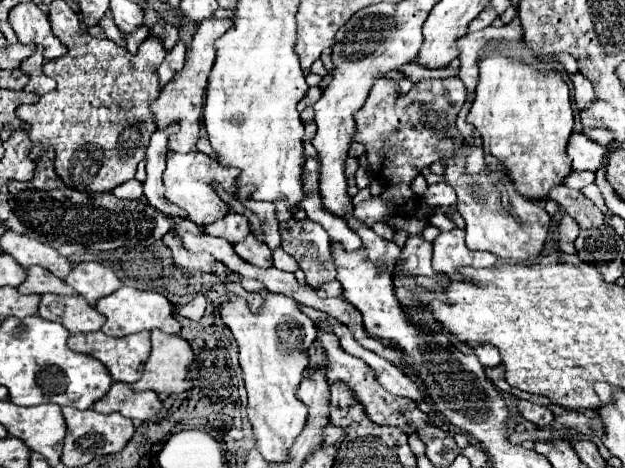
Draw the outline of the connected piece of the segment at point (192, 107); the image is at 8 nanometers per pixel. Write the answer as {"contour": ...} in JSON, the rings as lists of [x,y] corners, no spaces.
{"contour":[[[211,18],[201,22],[201,26],[197,28],[193,42],[191,42],[191,50],[187,52],[187,62],[183,66],[181,72],[175,74],[175,78],[161,90],[159,98],[151,104],[151,112],[153,112],[153,122],[157,124],[159,130],[167,128],[169,124],[177,122],[179,124],[179,132],[169,136],[167,142],[167,150],[173,152],[191,152],[199,140],[199,130],[201,130],[201,118],[203,118],[203,104],[205,104],[205,92],[207,92],[207,78],[209,72],[213,68],[215,62],[215,40],[221,38],[229,26],[233,24],[233,20],[219,20],[219,18]]]}

